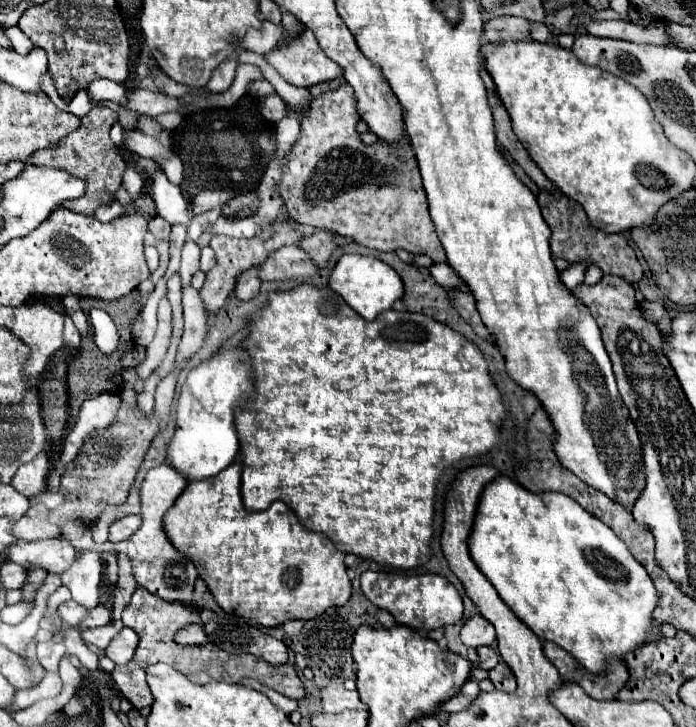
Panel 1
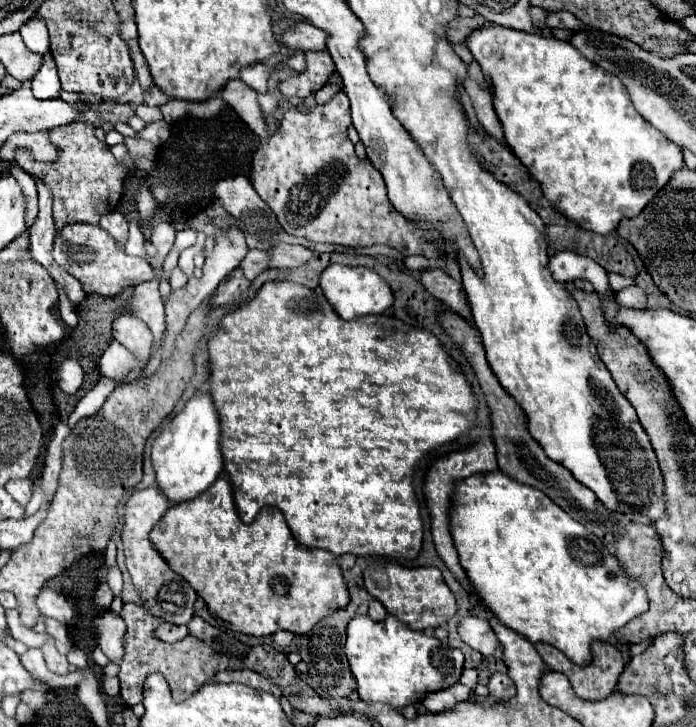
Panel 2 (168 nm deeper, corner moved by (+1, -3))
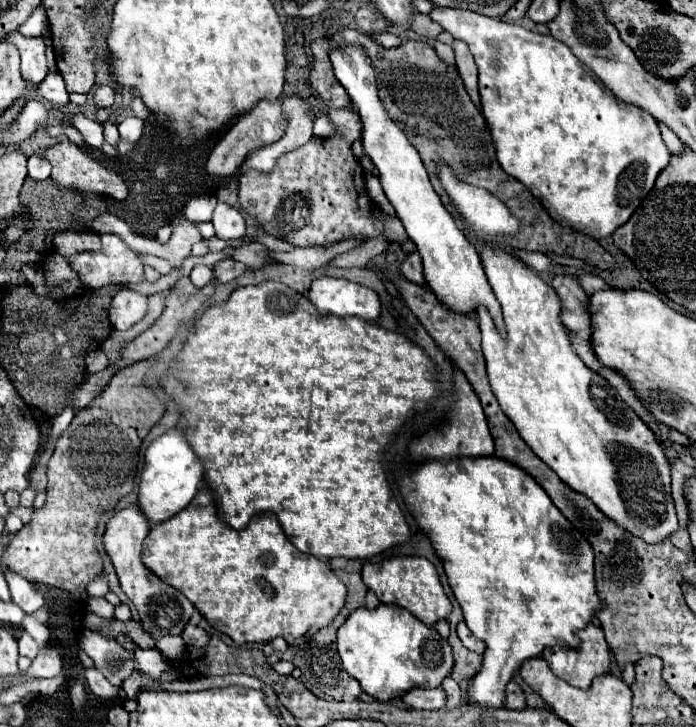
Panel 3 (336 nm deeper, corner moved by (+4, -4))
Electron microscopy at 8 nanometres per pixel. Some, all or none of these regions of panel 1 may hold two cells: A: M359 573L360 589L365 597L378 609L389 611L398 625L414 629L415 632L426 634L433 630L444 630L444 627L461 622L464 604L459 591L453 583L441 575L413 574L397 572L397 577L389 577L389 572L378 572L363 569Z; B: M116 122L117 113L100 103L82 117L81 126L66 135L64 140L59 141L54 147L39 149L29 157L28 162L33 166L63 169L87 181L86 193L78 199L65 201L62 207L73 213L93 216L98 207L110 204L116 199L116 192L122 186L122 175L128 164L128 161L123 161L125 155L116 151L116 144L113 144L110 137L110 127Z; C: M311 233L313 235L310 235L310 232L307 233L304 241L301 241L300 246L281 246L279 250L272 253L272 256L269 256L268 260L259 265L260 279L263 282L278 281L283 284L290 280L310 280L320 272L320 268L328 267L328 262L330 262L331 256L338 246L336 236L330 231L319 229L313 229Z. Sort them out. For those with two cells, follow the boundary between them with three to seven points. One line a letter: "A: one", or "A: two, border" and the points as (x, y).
A: one
B: one
C: two, border (299, 247), (310, 257), (320, 267)

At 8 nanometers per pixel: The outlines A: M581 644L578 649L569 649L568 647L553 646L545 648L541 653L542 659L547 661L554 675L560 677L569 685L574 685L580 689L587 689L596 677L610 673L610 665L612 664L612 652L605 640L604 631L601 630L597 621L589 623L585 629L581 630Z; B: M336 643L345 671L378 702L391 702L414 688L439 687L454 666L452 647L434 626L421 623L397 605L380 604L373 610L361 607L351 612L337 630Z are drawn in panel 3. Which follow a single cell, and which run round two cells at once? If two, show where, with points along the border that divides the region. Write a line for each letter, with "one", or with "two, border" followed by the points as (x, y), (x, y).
A: one
B: one

